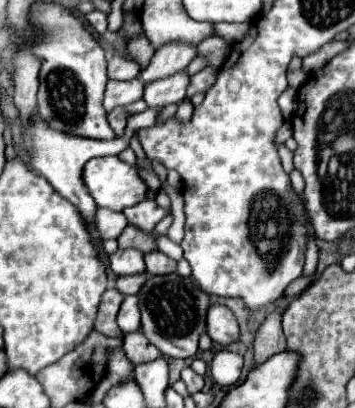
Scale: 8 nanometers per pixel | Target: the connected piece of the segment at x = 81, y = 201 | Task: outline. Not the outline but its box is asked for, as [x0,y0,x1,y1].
[26,108,159,254]

